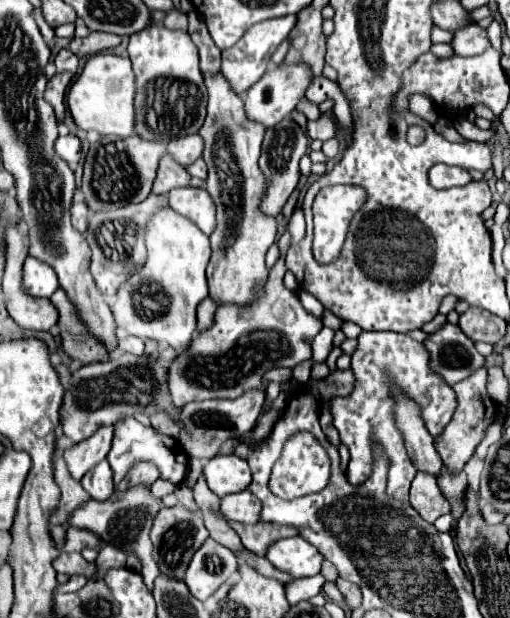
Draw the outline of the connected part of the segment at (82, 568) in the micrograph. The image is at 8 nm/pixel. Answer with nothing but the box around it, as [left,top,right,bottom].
[53,552,95,578]

